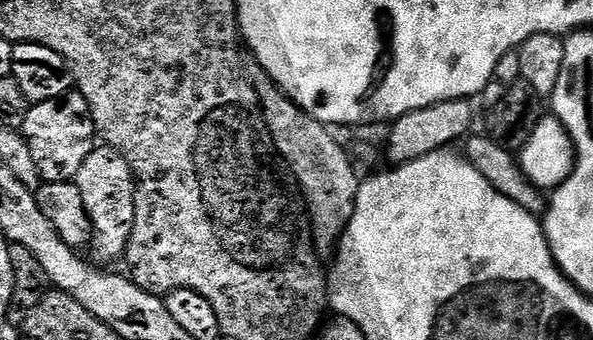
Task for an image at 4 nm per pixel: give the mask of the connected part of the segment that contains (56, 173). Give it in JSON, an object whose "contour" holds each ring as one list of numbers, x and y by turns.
{"contour":[[77,89,52,101,33,104,28,117,24,117,24,125,20,130,28,141,28,150,36,161,36,169,40,169,43,183,68,183,77,180,80,165,88,161,88,153,92,153,96,146,96,132,88,101,84,101]]}

